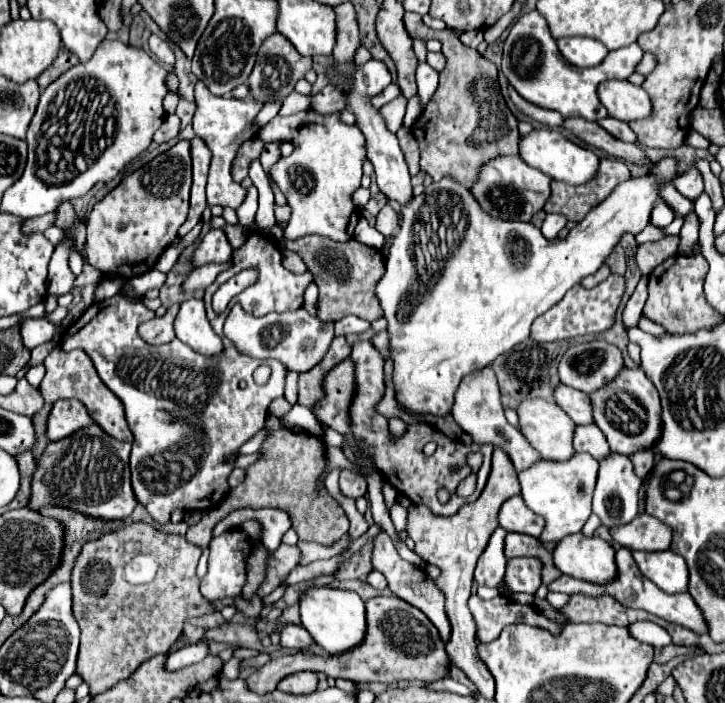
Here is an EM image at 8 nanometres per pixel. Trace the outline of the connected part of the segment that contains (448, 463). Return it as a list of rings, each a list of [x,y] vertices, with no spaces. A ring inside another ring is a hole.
[[[356,342],[352,346],[352,354],[350,358],[356,364],[356,376],[358,376],[358,396],[354,396],[354,404],[350,408],[350,416],[352,416],[352,424],[354,424],[354,436],[362,440],[362,448],[364,452],[372,454],[374,464],[380,468],[380,472],[386,476],[386,480],[400,492],[404,494],[412,504],[420,502],[426,504],[434,514],[440,516],[452,516],[460,510],[460,506],[464,504],[472,504],[482,488],[486,486],[488,474],[490,474],[490,456],[492,456],[492,446],[490,444],[456,444],[454,440],[450,442],[440,430],[436,430],[430,424],[410,424],[402,438],[392,440],[392,434],[388,430],[388,420],[386,416],[382,416],[376,406],[380,404],[382,396],[384,396],[384,358],[382,354],[372,346],[372,342]],[[434,440],[438,444],[434,456],[426,456],[422,452],[424,444]],[[468,452],[482,452],[484,454],[484,464],[480,466],[480,470],[476,472],[476,492],[470,498],[458,498],[456,496],[456,486],[460,480],[464,480],[470,474],[470,468],[466,464],[466,454]],[[438,488],[446,488],[450,492],[450,500],[446,504],[442,504],[436,496]]]

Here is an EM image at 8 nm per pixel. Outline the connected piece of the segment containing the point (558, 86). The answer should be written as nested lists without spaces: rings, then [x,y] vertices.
[[[534,10],[522,14],[506,42],[504,42],[504,56],[502,56],[502,72],[508,78],[508,82],[514,86],[514,90],[528,102],[546,108],[546,110],[556,110],[564,118],[570,116],[580,116],[584,120],[602,120],[608,116],[606,108],[598,100],[598,84],[604,80],[628,80],[630,74],[634,74],[636,66],[642,60],[642,48],[634,42],[630,46],[612,50],[598,66],[582,70],[570,66],[570,62],[560,56],[556,40],[550,36],[546,20]]]

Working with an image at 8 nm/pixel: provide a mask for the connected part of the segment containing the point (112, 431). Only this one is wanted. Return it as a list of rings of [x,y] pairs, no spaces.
[[[57,345],[45,358],[43,364],[46,366],[46,376],[38,390],[48,404],[54,404],[56,400],[62,400],[62,398],[78,398],[88,408],[90,416],[94,416],[96,424],[100,428],[104,428],[104,432],[108,432],[110,436],[114,436],[116,440],[122,440],[122,442],[134,440],[134,434],[130,432],[128,422],[126,422],[124,404],[120,404],[118,396],[114,396],[114,392],[110,392],[110,388],[106,388],[106,384],[96,374],[92,360],[82,350],[62,352],[60,345]]]

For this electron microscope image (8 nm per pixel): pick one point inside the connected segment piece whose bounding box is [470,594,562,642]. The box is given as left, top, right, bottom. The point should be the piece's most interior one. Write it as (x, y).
(490, 617)

